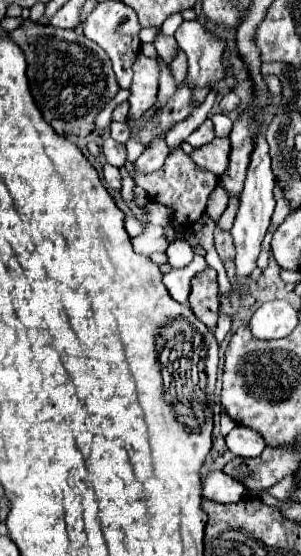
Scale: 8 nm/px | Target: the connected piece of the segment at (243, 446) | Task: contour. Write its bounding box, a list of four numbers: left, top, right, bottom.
[224,426,266,458]

